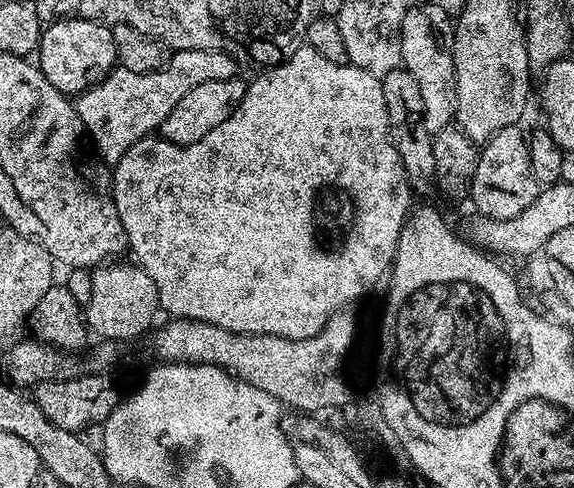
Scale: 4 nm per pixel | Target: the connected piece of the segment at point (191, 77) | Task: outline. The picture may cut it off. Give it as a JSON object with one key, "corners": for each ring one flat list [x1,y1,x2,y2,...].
{"corners":[[213,48,175,51,159,72,148,74,136,74,118,66,99,84,81,93,76,100,78,116,82,120,85,135,90,135,90,140,98,151,97,159,106,166,118,164,122,155,135,142,157,133,164,118,172,114,172,106,176,106,176,102,180,102,180,98,184,98,188,90,200,86,200,82,235,79,234,60,228,53,229,51]]}

